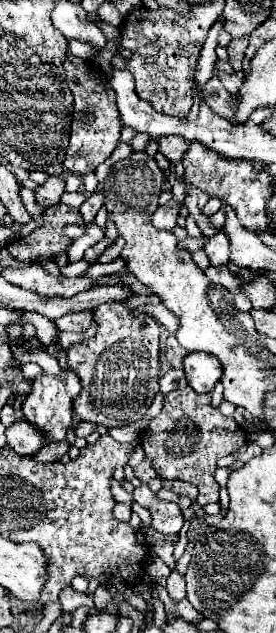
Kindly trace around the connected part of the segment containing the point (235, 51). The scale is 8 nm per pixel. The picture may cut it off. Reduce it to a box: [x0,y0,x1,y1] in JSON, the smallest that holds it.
[226,37,248,73]

